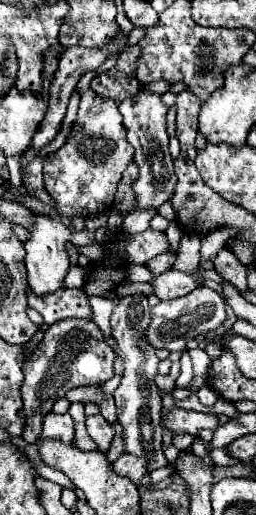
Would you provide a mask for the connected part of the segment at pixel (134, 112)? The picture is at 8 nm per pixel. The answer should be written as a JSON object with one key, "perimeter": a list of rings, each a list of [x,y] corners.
{"perimeter":[[[141,88],[137,96],[123,100],[119,104],[123,126],[127,130],[127,140],[135,148],[135,164],[139,166],[139,178],[133,184],[133,192],[137,196],[137,208],[159,208],[173,192],[177,184],[177,176],[173,172],[173,160],[169,154],[169,134],[167,134],[167,112],[169,108],[163,104],[161,94],[149,92]]]}

